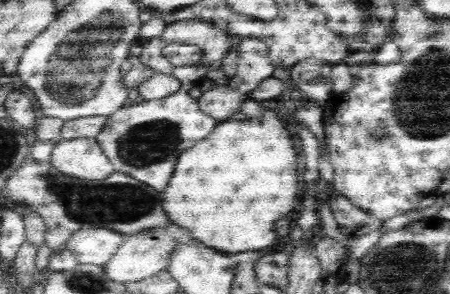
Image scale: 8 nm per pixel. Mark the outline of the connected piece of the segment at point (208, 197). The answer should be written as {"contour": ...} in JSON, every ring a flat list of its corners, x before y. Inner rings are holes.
{"contour":[[277,102,266,105,260,117,250,119,223,120,212,133,198,141,194,147,186,149,176,163,174,179,170,178,164,195,164,211,169,221,178,223,192,231,192,237,200,241,200,245,233,256,244,252,262,252,265,247,274,245,276,221,288,217,298,197,298,153,292,143,292,135,286,131,282,117,276,113,284,113,283,105]]}

